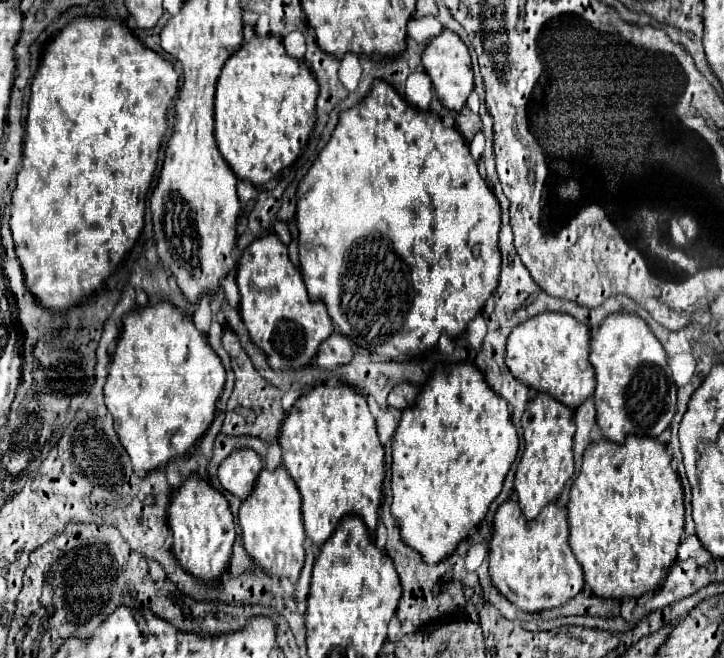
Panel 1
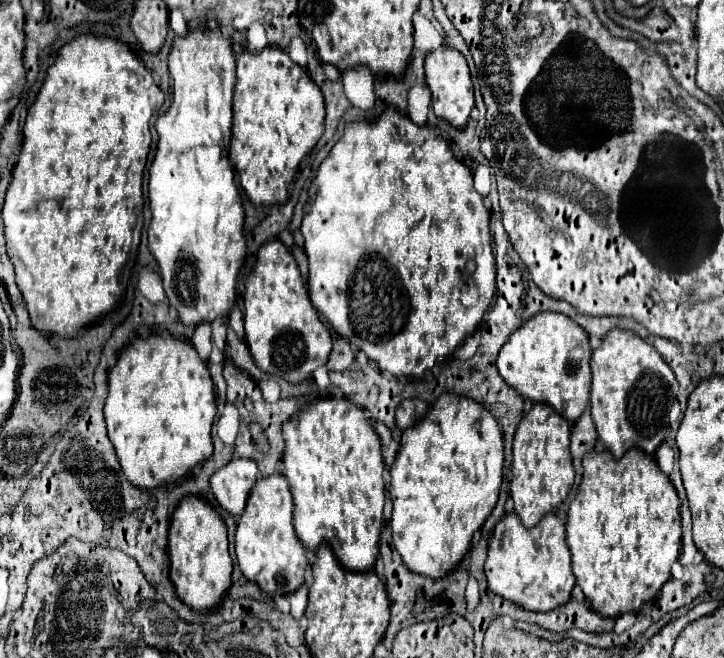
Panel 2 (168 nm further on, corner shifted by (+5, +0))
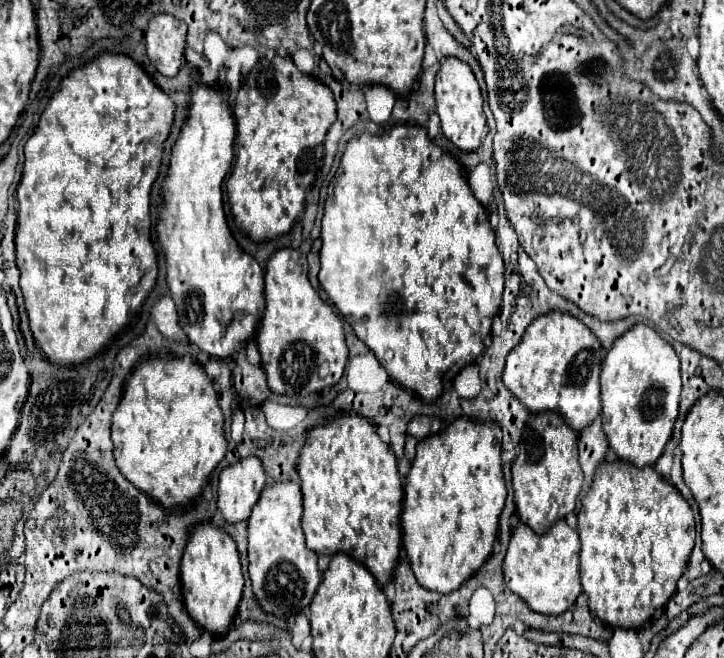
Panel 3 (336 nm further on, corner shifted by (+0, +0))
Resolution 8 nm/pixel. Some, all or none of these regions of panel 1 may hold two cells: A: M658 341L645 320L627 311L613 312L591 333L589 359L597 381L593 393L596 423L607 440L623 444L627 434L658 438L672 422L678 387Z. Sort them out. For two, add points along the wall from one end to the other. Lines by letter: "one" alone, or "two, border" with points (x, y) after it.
A: one

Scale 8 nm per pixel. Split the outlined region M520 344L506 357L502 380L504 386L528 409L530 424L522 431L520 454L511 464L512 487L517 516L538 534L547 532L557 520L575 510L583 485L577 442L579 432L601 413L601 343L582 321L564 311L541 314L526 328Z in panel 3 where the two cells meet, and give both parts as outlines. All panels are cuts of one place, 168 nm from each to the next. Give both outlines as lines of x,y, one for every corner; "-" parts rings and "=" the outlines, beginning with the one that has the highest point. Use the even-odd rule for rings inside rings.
564,311
541,314
506,357
502,380
529,413
552,411
578,433
601,413
601,343
582,321
=
552,411
532,414
530,424
522,431
520,454
511,464
515,510
520,520
538,534
575,510
583,485
578,437
579,433

